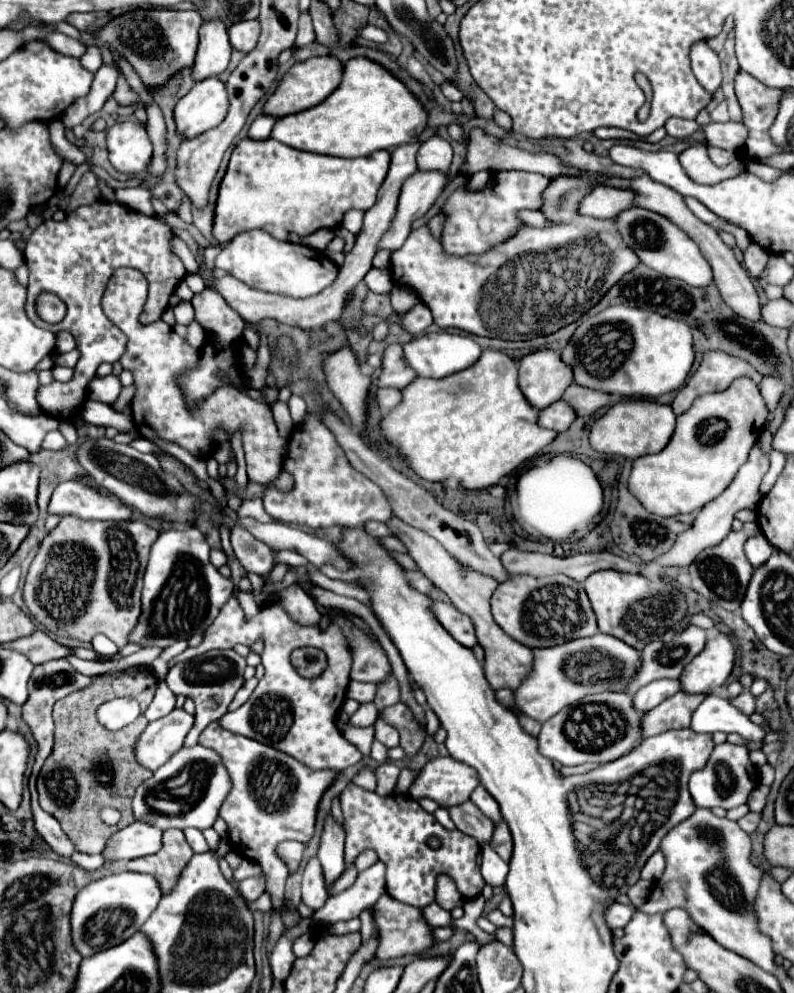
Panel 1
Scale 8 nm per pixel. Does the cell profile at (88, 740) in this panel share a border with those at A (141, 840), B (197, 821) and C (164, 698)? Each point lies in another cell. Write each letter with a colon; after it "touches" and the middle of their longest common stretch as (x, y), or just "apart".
A: touches (115, 832)
B: touches (134, 795)
C: touches (150, 703)

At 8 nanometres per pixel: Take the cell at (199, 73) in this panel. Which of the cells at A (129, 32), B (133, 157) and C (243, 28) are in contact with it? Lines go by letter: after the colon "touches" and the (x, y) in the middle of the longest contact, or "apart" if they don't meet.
A: touches (198, 44)
B: apart
C: touches (228, 38)

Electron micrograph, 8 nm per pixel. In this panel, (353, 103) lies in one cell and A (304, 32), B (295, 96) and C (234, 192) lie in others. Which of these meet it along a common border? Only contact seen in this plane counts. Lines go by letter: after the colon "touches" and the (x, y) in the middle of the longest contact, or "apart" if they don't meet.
A: apart
B: touches (320, 101)
C: touches (325, 154)

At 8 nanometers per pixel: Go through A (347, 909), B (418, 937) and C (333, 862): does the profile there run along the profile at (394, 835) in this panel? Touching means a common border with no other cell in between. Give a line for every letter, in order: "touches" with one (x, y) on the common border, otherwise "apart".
A: touches (384, 874)
B: touches (402, 901)
C: touches (344, 846)

